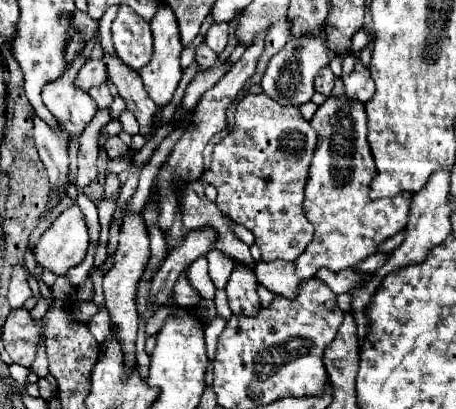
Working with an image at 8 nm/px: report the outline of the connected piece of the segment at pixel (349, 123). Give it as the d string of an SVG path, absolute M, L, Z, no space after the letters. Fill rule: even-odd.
M329 96L315 112L311 118L311 126L317 132L317 148L313 154L313 162L309 168L309 180L305 188L305 204L303 210L311 224L315 226L315 234L311 244L307 244L303 256L285 262L285 260L275 260L275 262L257 262L255 264L255 274L259 284L269 288L273 294L283 294L287 298L295 296L299 290L301 280L315 276L315 272L325 266L333 272L345 270L345 268L355 268L367 256L375 254L379 246L395 236L405 224L407 224L407 212L411 212L411 192L403 192L403 196L393 196L393 198L383 198L383 200L371 200L369 190L371 190L371 176L375 176L375 160L371 160L371 148L367 148L367 114L365 114L365 104L359 104L359 100L347 100L347 96Z

